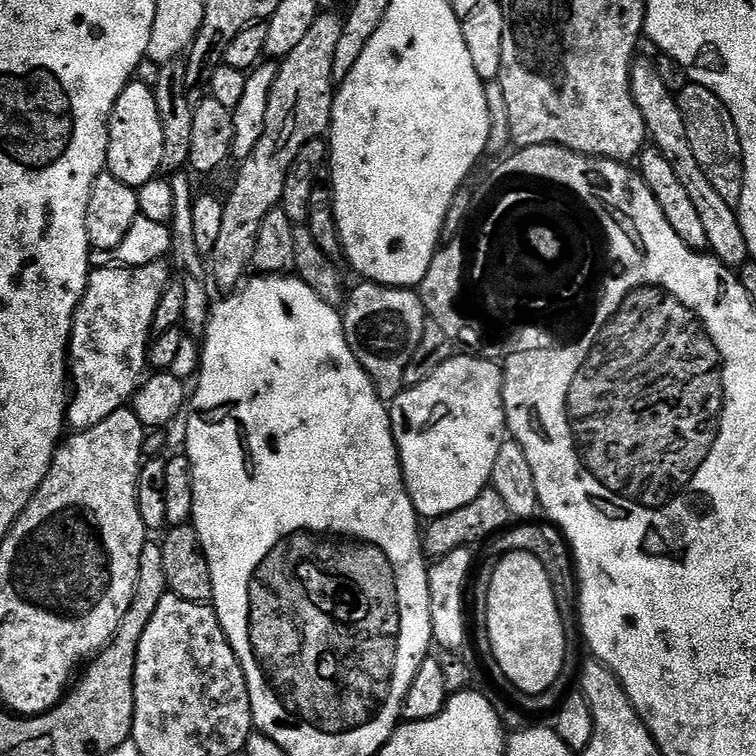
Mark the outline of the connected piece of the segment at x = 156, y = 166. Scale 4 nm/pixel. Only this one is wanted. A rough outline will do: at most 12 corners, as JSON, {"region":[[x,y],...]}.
{"region":[[133,79],[108,123],[106,171],[131,188],[161,175],[154,89]]}

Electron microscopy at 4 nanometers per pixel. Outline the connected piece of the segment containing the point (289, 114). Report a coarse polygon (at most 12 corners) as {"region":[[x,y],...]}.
{"region":[[321,11],[279,61],[266,126],[210,253],[215,287],[252,268],[306,142],[332,127],[344,21]]}

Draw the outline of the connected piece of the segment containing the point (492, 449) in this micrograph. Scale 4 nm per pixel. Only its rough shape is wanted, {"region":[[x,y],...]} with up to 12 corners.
{"region":[[495,359],[391,401],[417,517],[474,502],[508,427]]}

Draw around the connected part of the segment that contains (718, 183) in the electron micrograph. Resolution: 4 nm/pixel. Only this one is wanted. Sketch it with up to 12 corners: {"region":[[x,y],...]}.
{"region":[[689,82],[676,96],[698,166],[739,205],[744,159],[726,106]]}

